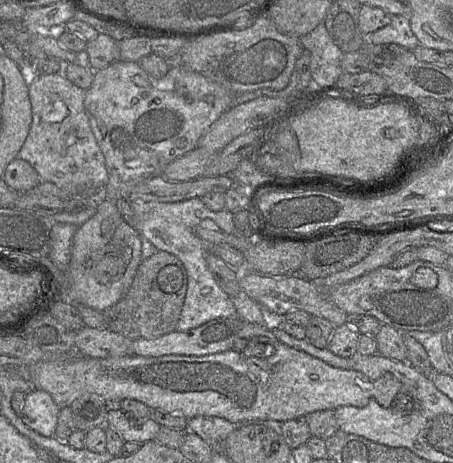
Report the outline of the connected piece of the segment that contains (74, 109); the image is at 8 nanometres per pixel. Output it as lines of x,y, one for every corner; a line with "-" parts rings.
64,73
43,74
29,84
29,95
32,125
18,157
30,163
42,181
52,182
66,191
102,190
108,181
108,170
84,108
86,90
73,84

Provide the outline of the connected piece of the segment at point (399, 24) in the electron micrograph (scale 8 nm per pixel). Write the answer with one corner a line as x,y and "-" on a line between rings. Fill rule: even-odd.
392,16
391,22
368,35
374,44
394,43
413,50
420,45
411,29
410,19
404,16

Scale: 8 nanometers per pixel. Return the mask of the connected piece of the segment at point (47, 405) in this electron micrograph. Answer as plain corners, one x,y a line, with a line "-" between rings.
34,389
26,395
20,418
26,426
45,437
54,437
61,407
51,395

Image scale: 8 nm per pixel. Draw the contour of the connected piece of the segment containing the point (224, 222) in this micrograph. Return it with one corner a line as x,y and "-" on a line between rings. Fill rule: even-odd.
201,198
177,202
145,201
143,199
131,199
130,201
136,215
136,229
141,237
147,238
158,250
177,256
186,269
188,287
175,330
190,330
217,318
238,317
232,299
222,290
209,270
207,265
209,246
196,235
196,227
204,219
211,219
225,233
236,233
233,213
227,209
212,211
206,207

